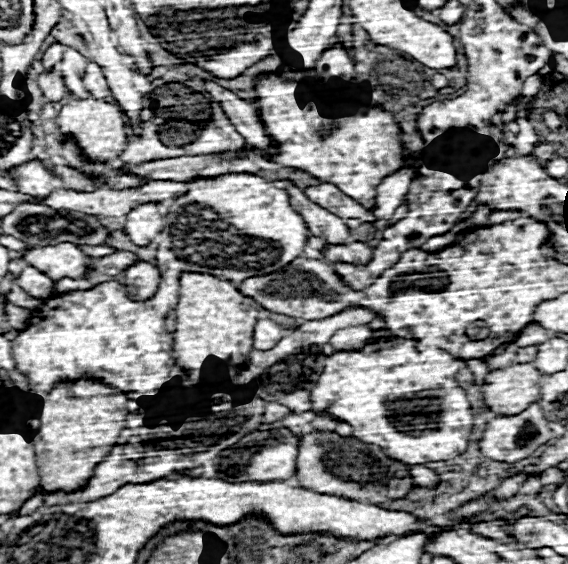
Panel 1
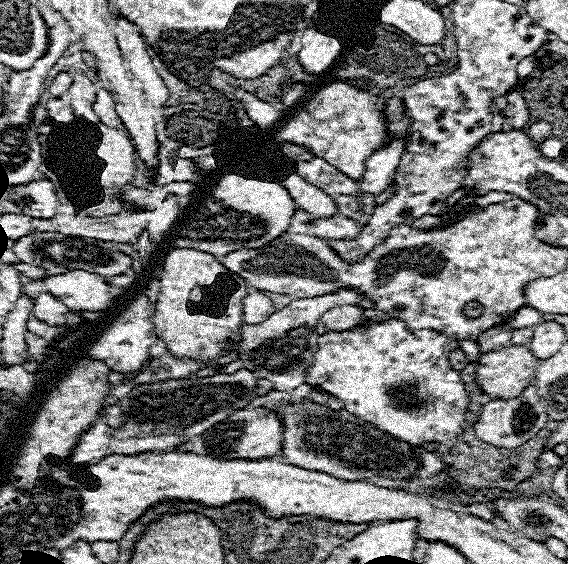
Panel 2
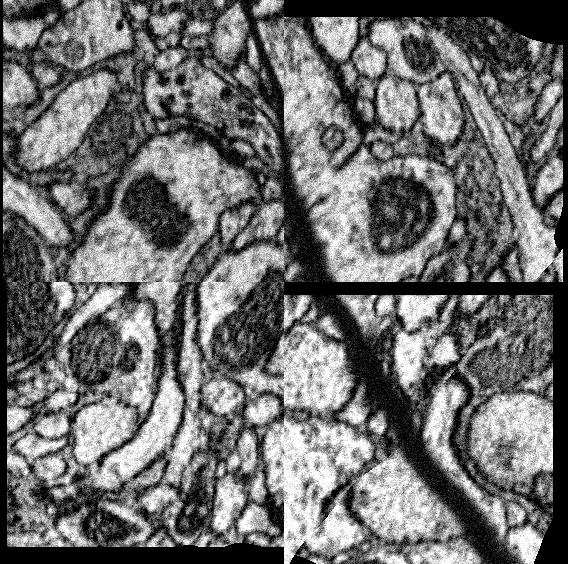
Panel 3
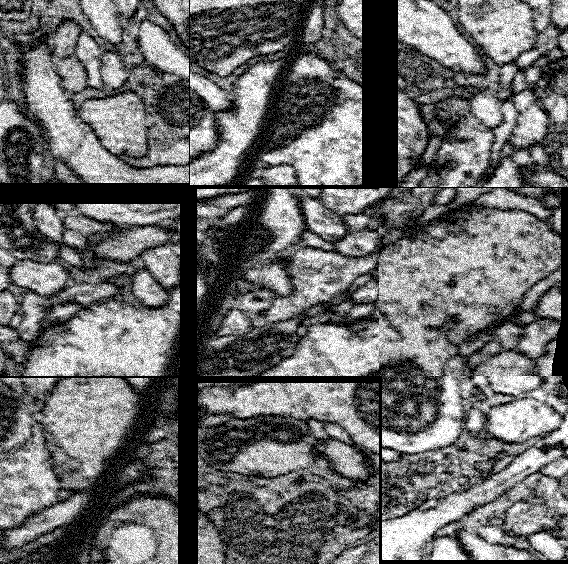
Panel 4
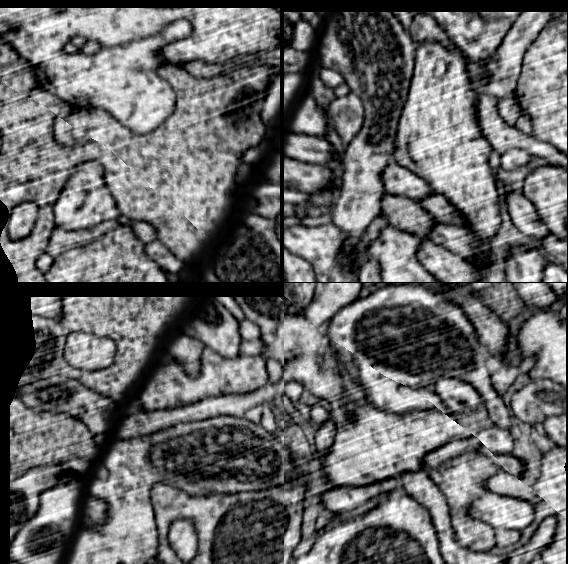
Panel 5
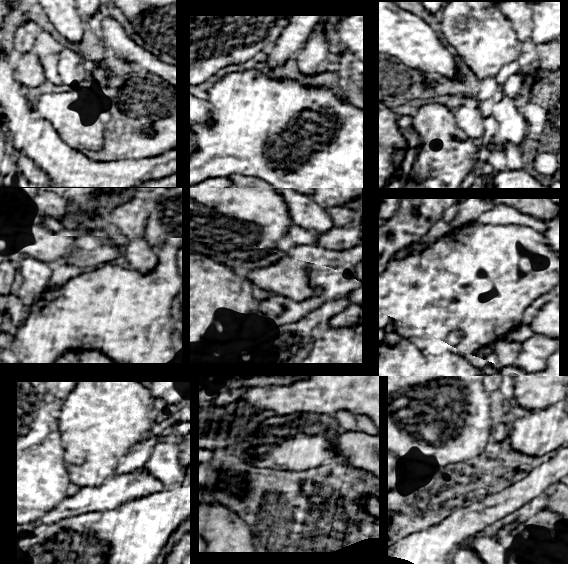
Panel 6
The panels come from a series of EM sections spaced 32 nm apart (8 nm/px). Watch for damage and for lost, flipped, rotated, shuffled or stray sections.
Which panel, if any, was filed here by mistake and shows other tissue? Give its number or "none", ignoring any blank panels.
5

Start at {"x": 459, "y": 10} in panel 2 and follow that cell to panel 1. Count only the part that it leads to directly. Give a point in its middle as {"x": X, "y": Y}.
{"x": 501, "y": 55}

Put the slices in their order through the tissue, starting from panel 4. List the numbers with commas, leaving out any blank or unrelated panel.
4, 6, 3, 1, 2

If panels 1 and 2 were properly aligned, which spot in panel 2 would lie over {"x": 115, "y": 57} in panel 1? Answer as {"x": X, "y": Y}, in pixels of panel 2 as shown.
{"x": 125, "y": 82}

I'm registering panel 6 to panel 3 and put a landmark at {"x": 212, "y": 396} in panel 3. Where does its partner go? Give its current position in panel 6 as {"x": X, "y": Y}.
{"x": 128, "y": 204}

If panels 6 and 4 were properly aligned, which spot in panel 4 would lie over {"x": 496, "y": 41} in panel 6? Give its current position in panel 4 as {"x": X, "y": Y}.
{"x": 513, "y": 30}

